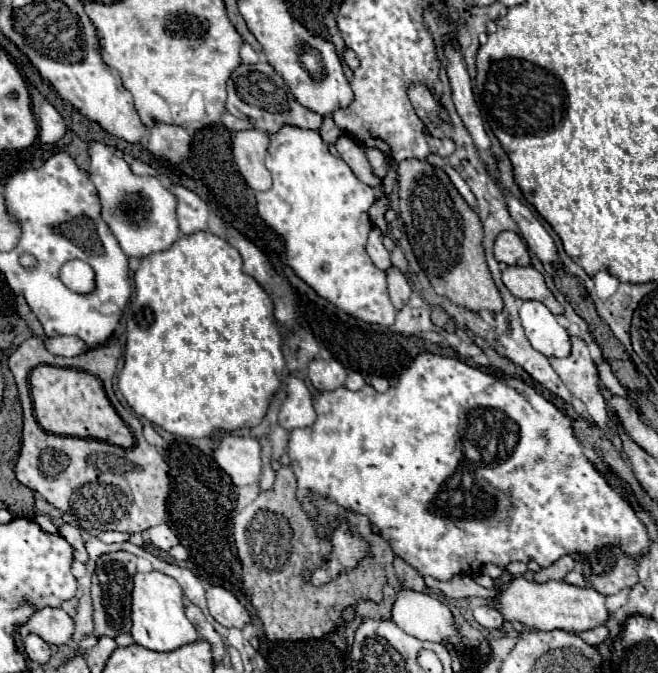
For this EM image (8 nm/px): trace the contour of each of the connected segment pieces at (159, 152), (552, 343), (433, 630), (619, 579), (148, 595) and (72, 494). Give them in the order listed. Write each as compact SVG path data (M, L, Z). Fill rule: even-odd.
M154 123L148 133L148 151L156 157L164 157L172 163L180 163L186 159L190 151L190 135L184 127L168 125L168 123Z
M522 301L520 319L530 345L546 357L566 357L570 337L550 309L540 301Z
M400 585L396 589L398 589L398 599L392 609L392 621L402 631L424 641L450 643L456 649L462 649L460 633L446 605L442 605L438 599L426 593L406 591Z
M606 545L588 555L592 575L588 581L592 587L604 595L614 595L626 587L638 583L640 559L628 557L620 547Z
M136 573L132 591L132 637L138 645L152 651L174 651L186 643L198 641L194 625L186 617L184 591L180 583L164 573Z
M30 337L10 355L8 365L14 373L24 411L22 455L16 463L16 477L22 485L40 493L48 503L76 517L76 521L84 529L112 529L122 533L136 533L166 521L166 499L170 493L168 465L162 459L162 455L142 437L142 425L138 417L130 415L130 427L136 437L136 445L132 449L122 449L118 445L110 445L98 439L52 435L36 423L32 413L32 399L28 393L30 371L44 363L88 371L94 377L102 379L106 391L112 391L112 377L116 371L118 357L118 337L110 337L104 345L90 347L86 353L76 357L56 357L50 351L46 351L44 341L40 337Z

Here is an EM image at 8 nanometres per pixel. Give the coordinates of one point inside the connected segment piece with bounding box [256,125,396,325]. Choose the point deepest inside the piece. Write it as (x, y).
(316, 203)

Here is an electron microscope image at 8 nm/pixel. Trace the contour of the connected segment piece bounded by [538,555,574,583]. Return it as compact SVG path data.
M560 557L556 563L552 563L550 567L538 571L538 583L546 583L546 581L552 581L552 579L564 579L566 573L570 573L574 569L574 559L572 557Z

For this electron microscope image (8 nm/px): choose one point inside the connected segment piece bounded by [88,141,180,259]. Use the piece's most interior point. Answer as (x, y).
(112, 177)

